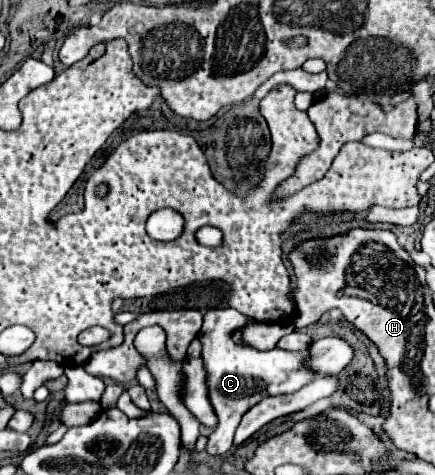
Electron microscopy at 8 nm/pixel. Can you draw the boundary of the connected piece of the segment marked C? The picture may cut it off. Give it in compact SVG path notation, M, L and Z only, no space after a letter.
M215 308L205 312L203 316L203 328L199 340L203 342L203 362L209 372L209 398L219 418L219 430L221 430L221 448L205 448L207 454L211 456L225 454L233 446L233 434L243 414L251 406L255 406L267 396L297 392L317 376L309 366L309 356L311 356L309 350L289 352L273 348L273 350L258 351L237 346L231 338L231 332L235 328L243 328L243 324L249 324L249 320L233 308Z

